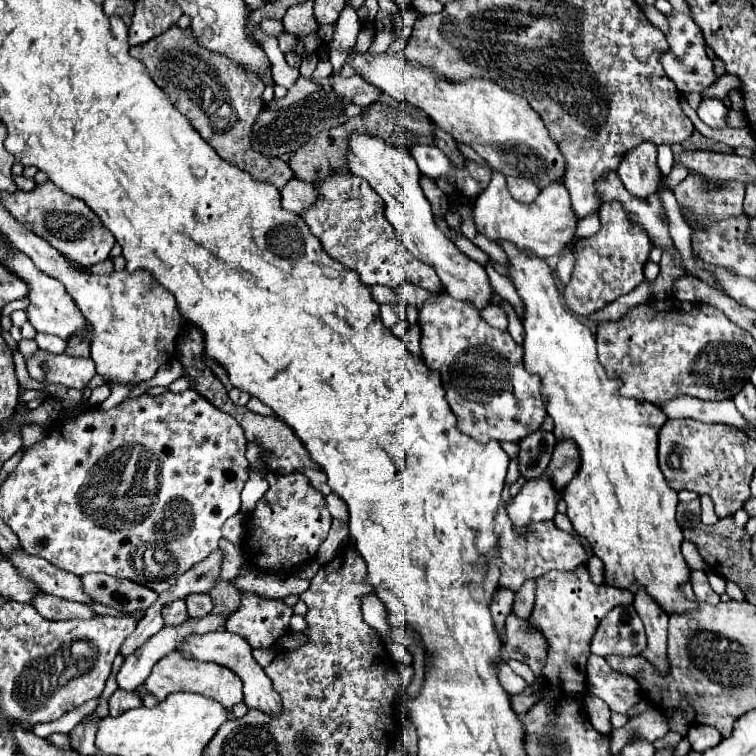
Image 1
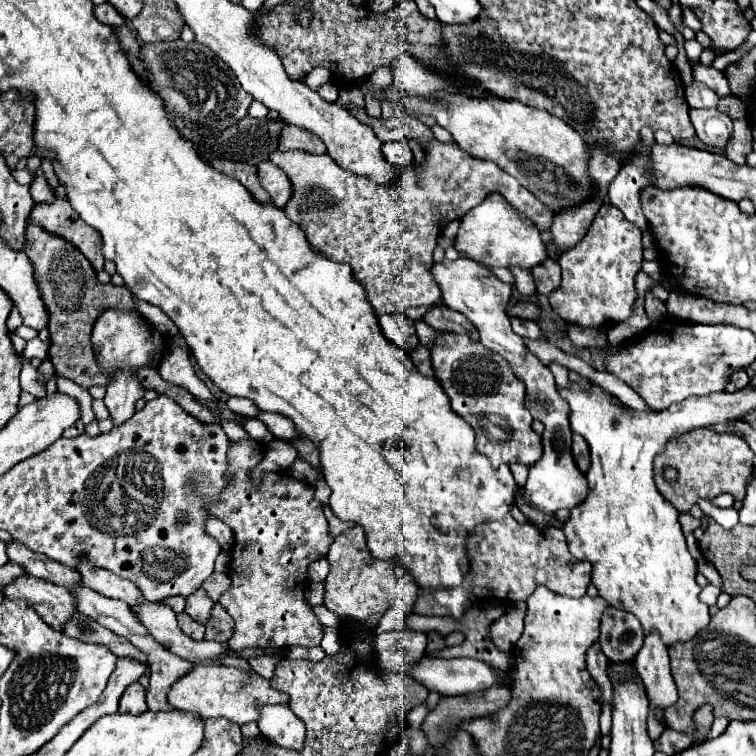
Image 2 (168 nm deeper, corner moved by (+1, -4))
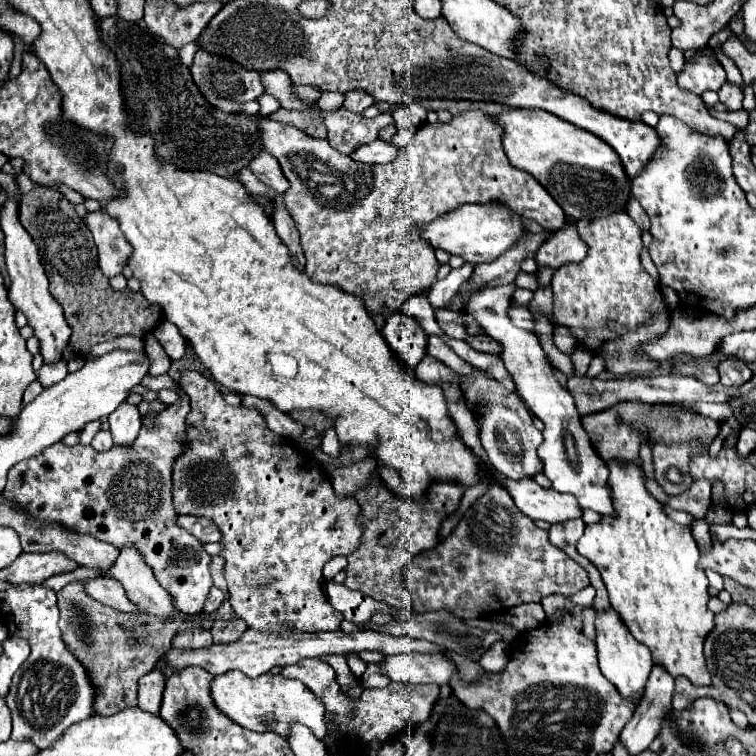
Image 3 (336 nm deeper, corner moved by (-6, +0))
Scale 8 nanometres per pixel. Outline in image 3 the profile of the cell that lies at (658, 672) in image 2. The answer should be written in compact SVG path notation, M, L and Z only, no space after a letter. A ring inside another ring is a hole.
M654 665L642 699L644 703L636 707L634 717L620 733L620 739L630 755L646 751L650 743L656 739L656 733L660 733L662 723L672 709L672 695L674 677L664 667Z

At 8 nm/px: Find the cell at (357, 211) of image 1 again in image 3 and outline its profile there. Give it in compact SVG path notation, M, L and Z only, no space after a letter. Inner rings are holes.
M482 111L458 113L452 123L426 123L416 133L412 143L400 149L400 155L386 165L356 163L348 155L338 153L326 139L308 137L292 125L282 125L272 119L260 121L262 143L272 153L284 175L290 181L290 189L284 193L284 203L300 233L300 245L306 257L306 271L316 283L334 283L348 293L364 299L370 313L386 317L388 313L402 311L406 301L416 293L428 293L436 281L440 263L434 255L434 247L422 239L420 231L432 219L454 211L466 203L504 201L520 217L540 223L548 231L556 231L564 225L564 211L560 205L532 179L532 175L512 167L504 155L500 137L502 129L492 123L490 115Z

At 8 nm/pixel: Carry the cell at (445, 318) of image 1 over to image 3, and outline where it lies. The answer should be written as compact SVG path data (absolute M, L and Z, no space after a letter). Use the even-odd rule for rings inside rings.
M472 367L470 375L460 375L462 391L466 397L468 407L480 417L480 441L486 451L488 461L494 465L496 471L512 477L532 477L534 473L542 471L542 461L536 453L538 445L542 443L542 433L534 427L532 413L520 399L516 391L508 391L500 381L490 377L486 371Z

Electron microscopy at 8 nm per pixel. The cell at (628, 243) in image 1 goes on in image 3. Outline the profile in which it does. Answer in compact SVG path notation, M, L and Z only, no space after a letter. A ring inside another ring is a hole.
M626 211L608 217L580 219L576 227L588 243L588 255L580 263L568 263L554 273L554 319L568 325L572 335L596 355L604 355L606 369L614 375L646 375L656 361L636 353L636 347L668 329L668 307L658 283L640 263L642 231Z

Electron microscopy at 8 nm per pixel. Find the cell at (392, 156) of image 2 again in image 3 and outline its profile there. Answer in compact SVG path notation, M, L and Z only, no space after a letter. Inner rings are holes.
M376 139L374 143L368 143L360 149L356 149L350 157L354 161L362 161L362 163L388 163L392 159L396 159L400 147L388 143L388 141L382 141L382 139Z

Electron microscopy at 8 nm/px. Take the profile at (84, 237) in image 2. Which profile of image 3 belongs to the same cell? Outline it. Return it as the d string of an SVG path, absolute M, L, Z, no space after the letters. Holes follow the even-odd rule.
M88 211L84 217L84 223L94 235L102 273L106 277L120 275L132 249L130 249L128 241L124 239L118 223L112 217L102 215L100 211Z

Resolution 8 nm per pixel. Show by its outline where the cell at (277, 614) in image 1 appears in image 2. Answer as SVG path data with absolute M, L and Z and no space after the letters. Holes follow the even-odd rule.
M255 439L231 443L227 486L219 495L219 503L207 507L209 515L229 525L235 535L227 573L231 587L219 597L235 621L235 633L227 645L233 651L245 647L317 647L323 639L323 625L305 601L307 567L327 557L335 537L329 533L323 505L313 497L315 489L309 483L291 477L287 471L263 473L259 485L249 481L248 472L264 453Z

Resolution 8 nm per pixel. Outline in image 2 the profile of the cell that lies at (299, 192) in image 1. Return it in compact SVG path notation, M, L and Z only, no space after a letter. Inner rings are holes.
M261 161L257 167L257 177L261 187L271 195L273 203L279 209L283 209L291 197L291 183L287 175L279 167L275 167L271 161Z

